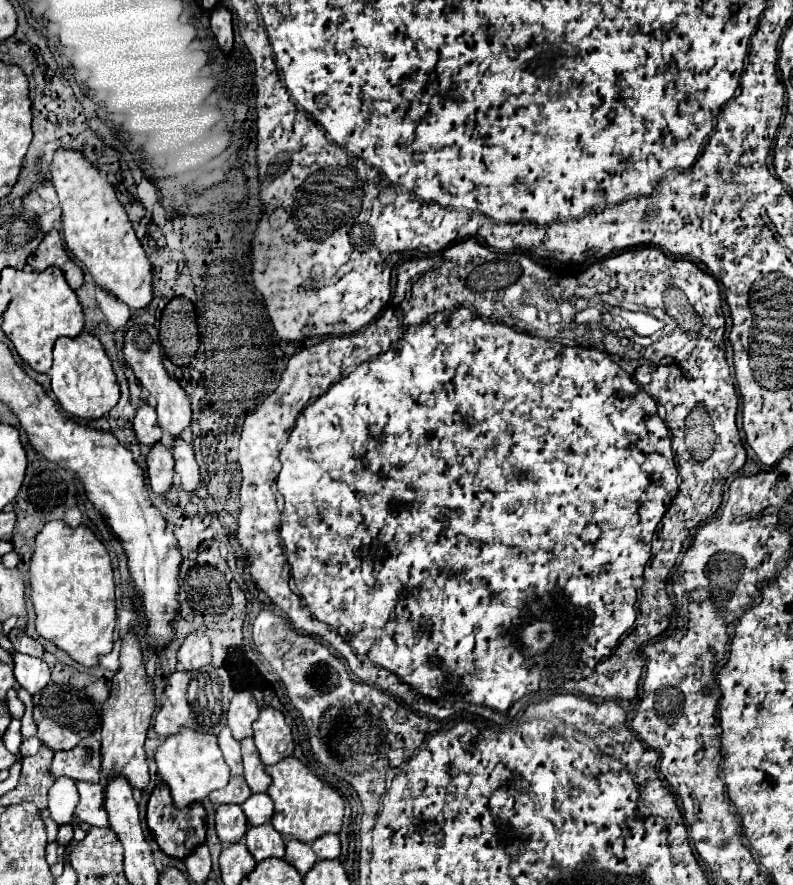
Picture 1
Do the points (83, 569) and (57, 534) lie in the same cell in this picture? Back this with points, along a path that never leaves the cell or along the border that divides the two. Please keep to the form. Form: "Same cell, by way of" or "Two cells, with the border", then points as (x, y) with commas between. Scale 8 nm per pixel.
Same cell, by way of (66, 552)

